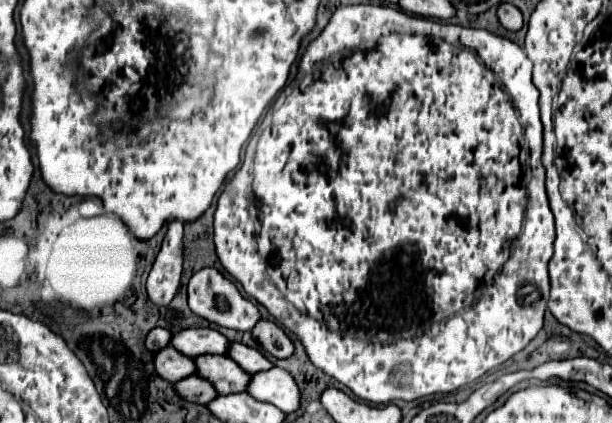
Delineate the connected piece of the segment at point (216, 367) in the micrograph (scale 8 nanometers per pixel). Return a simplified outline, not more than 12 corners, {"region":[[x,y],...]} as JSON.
{"region":[[201,355],[197,375],[221,395],[247,391],[251,373],[231,357]]}

